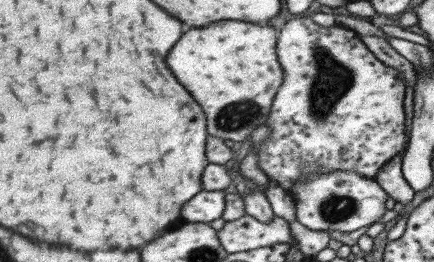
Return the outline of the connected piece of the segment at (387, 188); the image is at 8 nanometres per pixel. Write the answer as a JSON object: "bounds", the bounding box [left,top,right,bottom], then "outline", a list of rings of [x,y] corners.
{"bounds":[373,149,415,204],"outline":[[[401,149],[398,155],[393,156],[377,171],[373,180],[385,191],[389,198],[393,198],[399,204],[409,204],[415,191],[405,182],[401,174],[400,162],[404,150]]]}

